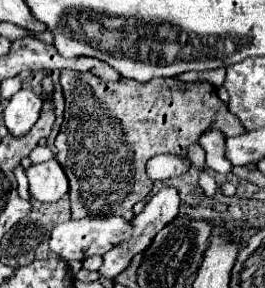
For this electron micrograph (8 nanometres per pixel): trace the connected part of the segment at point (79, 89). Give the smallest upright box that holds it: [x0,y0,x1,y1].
[56,71,246,219]

